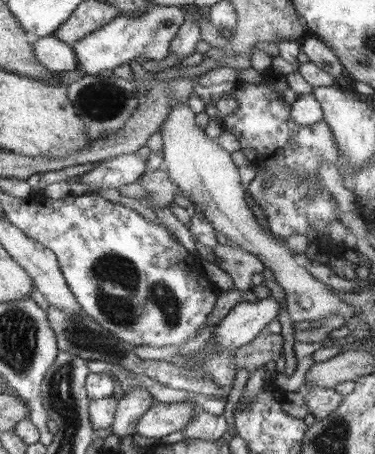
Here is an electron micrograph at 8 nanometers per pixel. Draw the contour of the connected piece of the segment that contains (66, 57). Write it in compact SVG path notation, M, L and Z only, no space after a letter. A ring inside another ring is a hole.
M55 36L34 40L33 53L37 61L53 73L78 69L78 61L72 46Z

